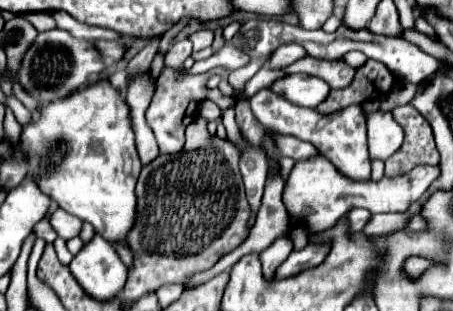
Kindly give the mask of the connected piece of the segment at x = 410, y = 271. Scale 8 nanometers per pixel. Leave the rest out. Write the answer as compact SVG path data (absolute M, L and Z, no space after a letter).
M408 257L408 259L404 261L404 265L402 265L402 273L404 273L406 277L416 279L416 277L420 277L420 273L426 273L432 265L436 265L436 261L432 261L432 259Z

